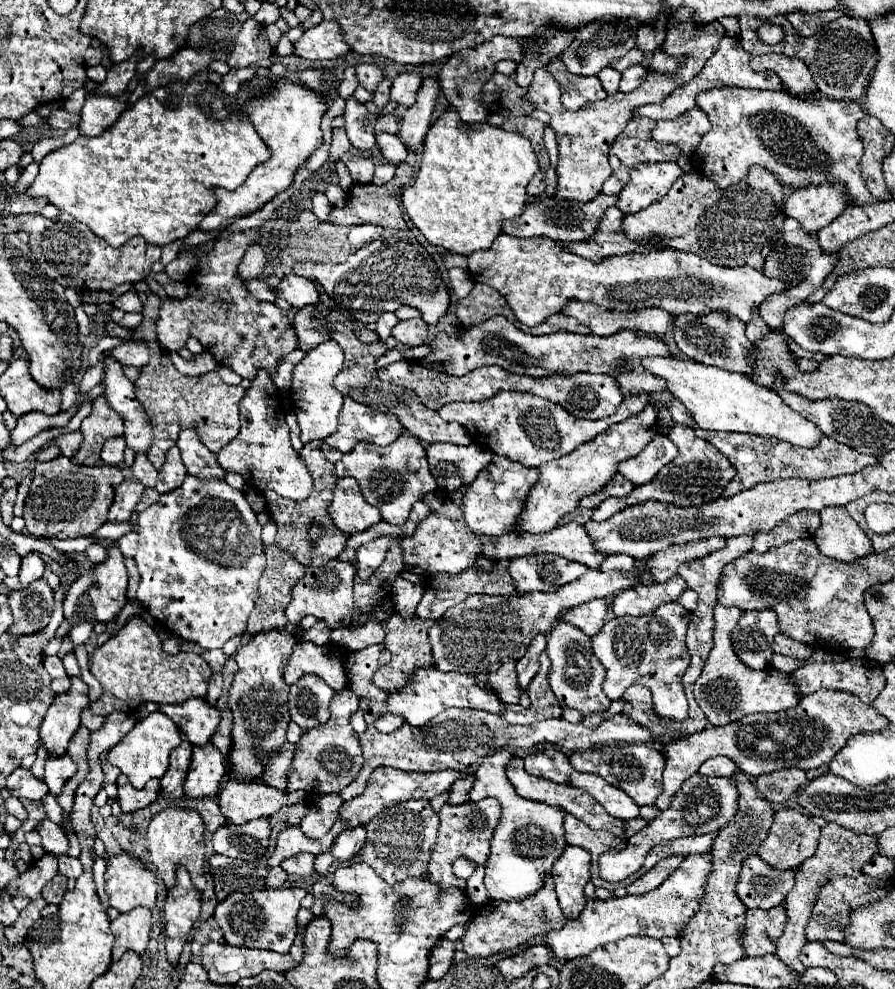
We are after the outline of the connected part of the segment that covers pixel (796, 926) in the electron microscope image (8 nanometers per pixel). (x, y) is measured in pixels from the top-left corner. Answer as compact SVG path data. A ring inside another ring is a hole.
M828 823L824 829L822 829L822 835L820 835L820 841L818 841L818 851L814 853L812 859L806 859L798 871L796 871L796 885L792 887L792 891L788 893L786 901L784 901L784 907L788 911L788 923L786 923L786 929L782 933L782 937L778 939L776 945L776 955L788 965L792 967L792 971L796 973L802 973L804 971L804 965L798 961L798 955L800 955L800 947L806 945L806 937L804 937L804 927L808 925L808 919L812 915L812 907L816 903L816 893L818 893L818 887L820 887L820 881L824 877L832 879L836 875L860 875L860 869L862 865L872 859L874 855L878 853L878 839L876 837L870 837L870 835L856 835L836 823Z

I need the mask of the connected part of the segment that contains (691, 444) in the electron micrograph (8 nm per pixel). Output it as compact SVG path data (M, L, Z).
M674 425L668 433L668 439L678 447L678 457L668 463L652 481L648 481L648 485L640 485L634 487L630 495L626 497L608 497L600 503L600 507L596 507L590 515L592 521L606 521L608 517L612 517L614 513L622 511L628 505L636 505L648 499L658 499L658 501L666 501L678 507L688 507L688 505L700 505L700 503L708 503L712 499L722 497L722 491L726 487L726 483L736 475L732 463L720 453L716 451L716 447L712 447L712 443L696 437L692 427L686 425Z

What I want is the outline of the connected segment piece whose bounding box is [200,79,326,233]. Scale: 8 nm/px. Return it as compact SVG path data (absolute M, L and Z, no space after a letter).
M278 79L274 83L274 91L264 99L252 99L246 105L246 115L252 121L256 133L270 149L270 159L264 163L258 163L248 179L236 189L236 191L224 191L222 187L216 187L216 211L210 211L206 219L200 223L200 231L220 231L228 223L234 223L238 217L250 215L258 209L262 209L272 197L286 191L296 175L296 169L302 167L308 157L322 145L322 131L320 131L320 119L326 111L326 105L322 99L312 93L308 87L296 85L288 79Z

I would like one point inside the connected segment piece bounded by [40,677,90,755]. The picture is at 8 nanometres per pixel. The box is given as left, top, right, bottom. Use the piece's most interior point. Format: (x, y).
(63, 718)

